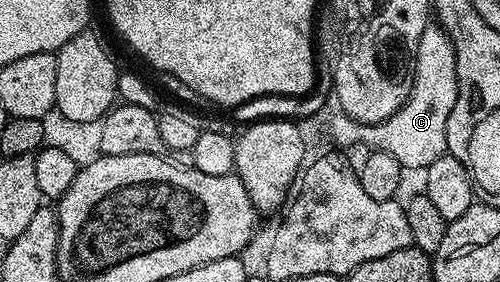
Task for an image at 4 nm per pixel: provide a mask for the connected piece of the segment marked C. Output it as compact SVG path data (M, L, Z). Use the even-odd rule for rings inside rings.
M428 24L421 32L421 44L417 44L415 79L409 96L393 116L376 126L366 126L342 112L336 113L331 122L331 138L339 146L355 146L364 142L371 150L380 150L408 171L422 171L433 160L447 153L447 125L449 112L457 104L457 60L454 44L438 24ZM411 169L411 170L410 170Z

